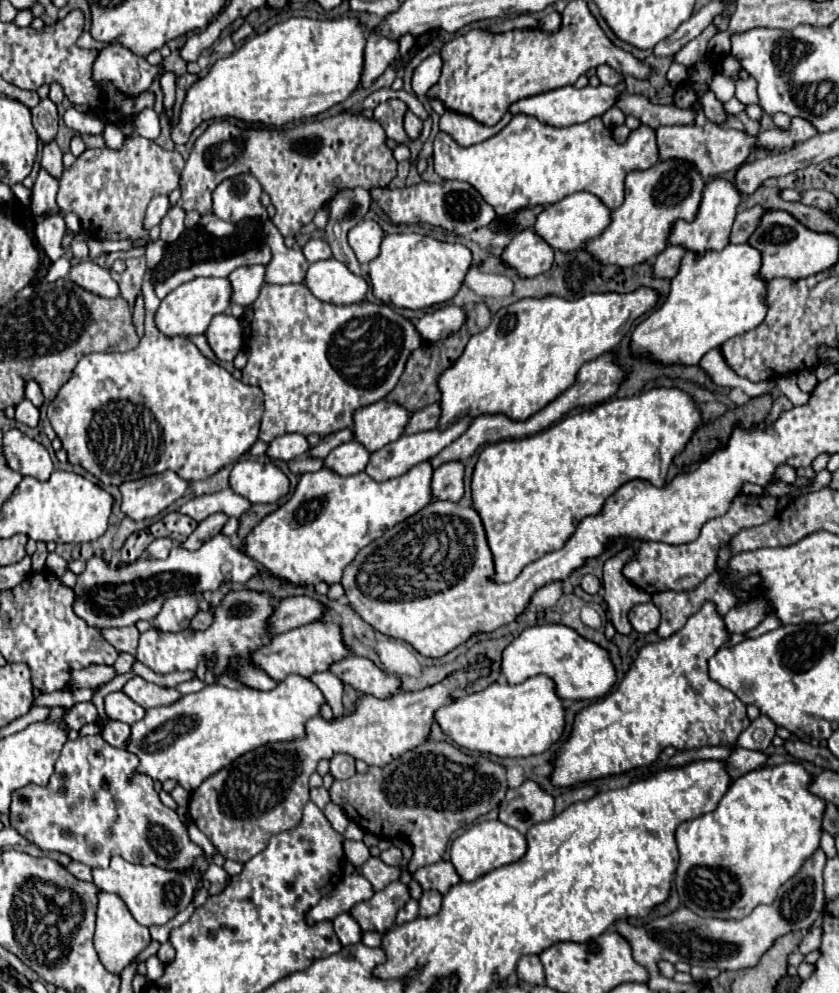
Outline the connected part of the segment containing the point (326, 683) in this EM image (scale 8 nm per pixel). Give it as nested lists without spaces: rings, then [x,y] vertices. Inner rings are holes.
[[[320,672],[320,674],[312,676],[310,680],[322,690],[322,694],[324,694],[328,700],[332,700],[332,712],[334,712],[334,716],[340,720],[340,718],[344,716],[344,712],[346,712],[344,706],[342,706],[344,682],[342,682],[338,676],[334,676],[332,672]]]

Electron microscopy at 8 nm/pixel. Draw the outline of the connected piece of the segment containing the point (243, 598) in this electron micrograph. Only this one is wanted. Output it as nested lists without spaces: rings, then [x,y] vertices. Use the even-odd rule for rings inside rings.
[[[232,590],[224,596],[220,606],[216,606],[214,620],[206,630],[184,628],[180,632],[162,632],[152,626],[144,634],[140,634],[136,660],[140,660],[156,674],[186,672],[186,670],[194,672],[196,666],[204,660],[206,668],[210,668],[214,676],[228,676],[256,690],[272,690],[276,688],[276,682],[258,664],[254,664],[252,654],[258,648],[268,646],[272,640],[272,636],[268,634],[268,618],[272,616],[274,606],[276,600],[266,592]]]

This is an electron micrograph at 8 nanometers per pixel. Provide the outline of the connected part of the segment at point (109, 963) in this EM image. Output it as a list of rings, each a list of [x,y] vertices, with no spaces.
[[[100,892],[100,902],[98,902],[98,918],[96,918],[96,934],[94,934],[94,948],[106,966],[108,972],[120,976],[126,966],[130,966],[136,956],[150,944],[150,932],[146,926],[138,924],[132,914],[128,912],[126,904],[110,892]]]

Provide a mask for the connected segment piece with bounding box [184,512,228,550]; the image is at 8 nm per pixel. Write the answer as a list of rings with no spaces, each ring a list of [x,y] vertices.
[[[216,512],[212,516],[208,516],[206,520],[202,520],[196,528],[196,532],[192,532],[192,536],[188,536],[188,540],[184,542],[184,546],[188,550],[196,550],[200,548],[204,542],[208,542],[212,536],[220,534],[220,530],[224,528],[224,524],[228,522],[228,516],[222,512]]]

